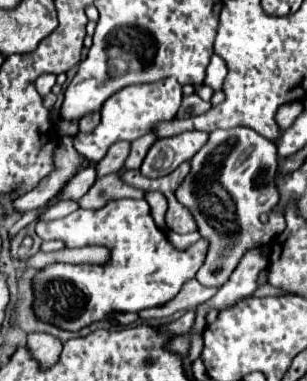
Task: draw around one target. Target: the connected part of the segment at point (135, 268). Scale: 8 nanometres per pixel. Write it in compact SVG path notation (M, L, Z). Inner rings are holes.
M117 199L97 211L77 209L61 219L47 223L37 221L37 235L45 241L63 239L67 247L105 245L111 249L113 259L107 265L55 263L35 275L33 289L37 317L67 331L79 331L93 321L105 319L109 313L141 311L171 301L181 287L197 275L207 257L205 239L199 239L183 251L173 247L167 235L151 219L145 199Z

